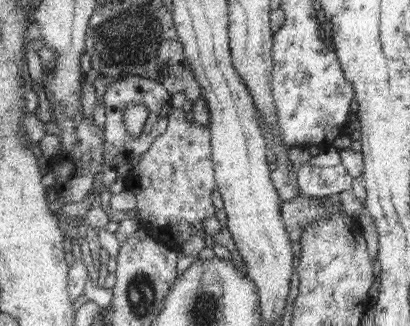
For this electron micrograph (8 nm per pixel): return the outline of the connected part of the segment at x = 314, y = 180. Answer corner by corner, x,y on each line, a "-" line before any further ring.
340,164
329,168
310,167
305,165
297,174
297,184
299,193
308,197
338,197
344,191
350,191
353,178
346,171
346,168

